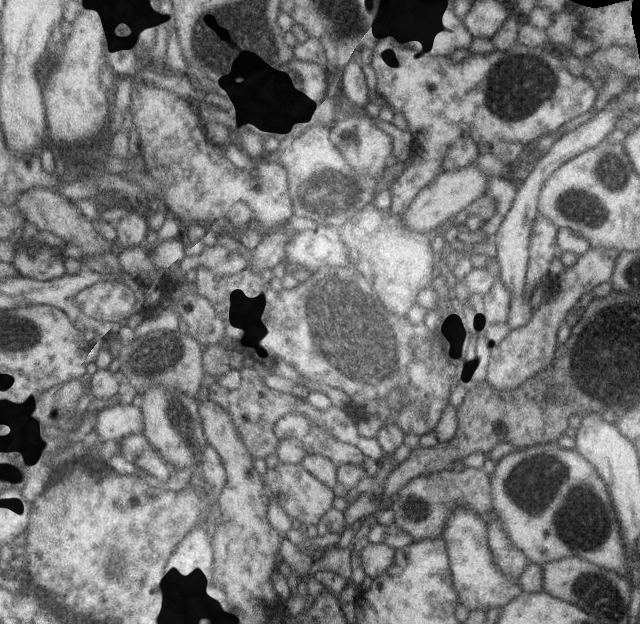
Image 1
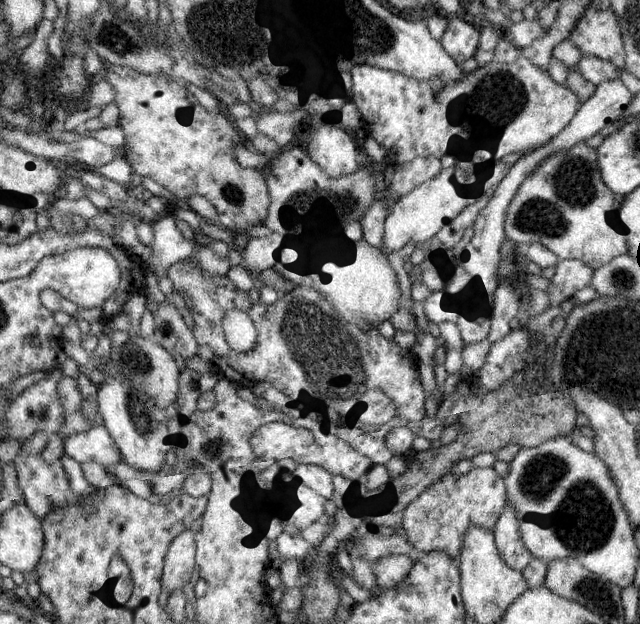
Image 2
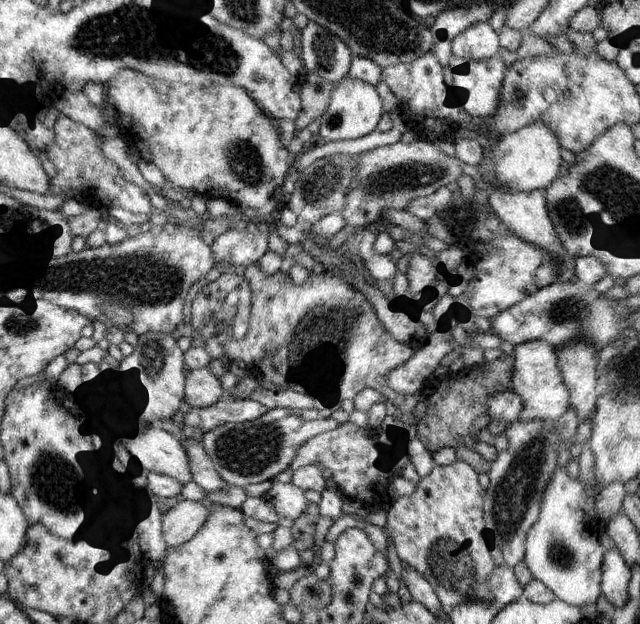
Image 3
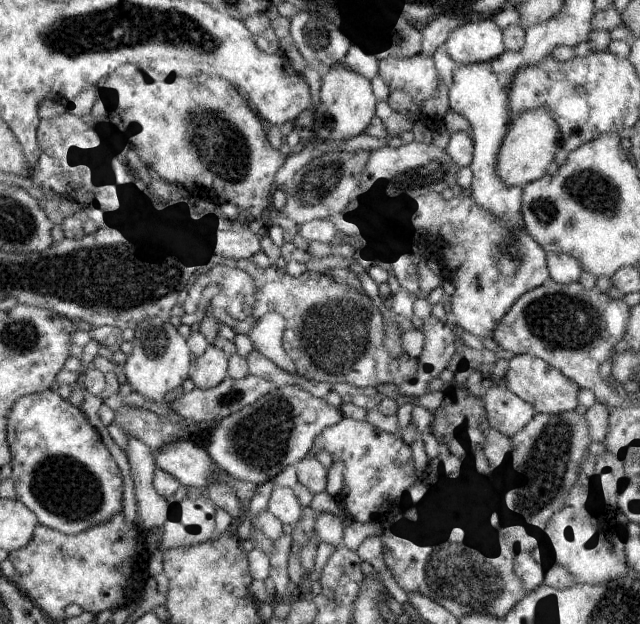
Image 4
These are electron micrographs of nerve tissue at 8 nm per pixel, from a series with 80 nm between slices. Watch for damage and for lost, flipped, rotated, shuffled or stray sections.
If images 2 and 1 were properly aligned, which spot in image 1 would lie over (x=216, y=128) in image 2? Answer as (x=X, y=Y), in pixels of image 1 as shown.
(x=221, y=137)

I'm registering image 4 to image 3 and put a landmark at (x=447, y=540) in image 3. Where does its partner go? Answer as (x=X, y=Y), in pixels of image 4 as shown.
(x=452, y=544)

